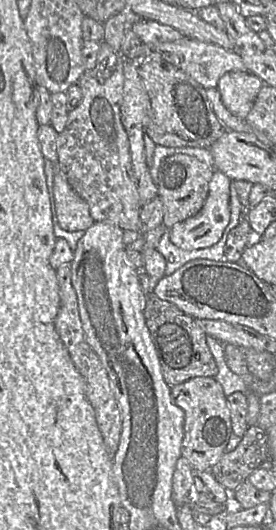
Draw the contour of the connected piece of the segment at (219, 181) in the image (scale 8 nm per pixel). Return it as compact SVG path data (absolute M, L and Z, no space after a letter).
M215 170L210 182L208 195L201 210L194 216L173 225L169 229L171 242L182 250L192 251L211 247L223 236L230 222L230 185L232 180Z

